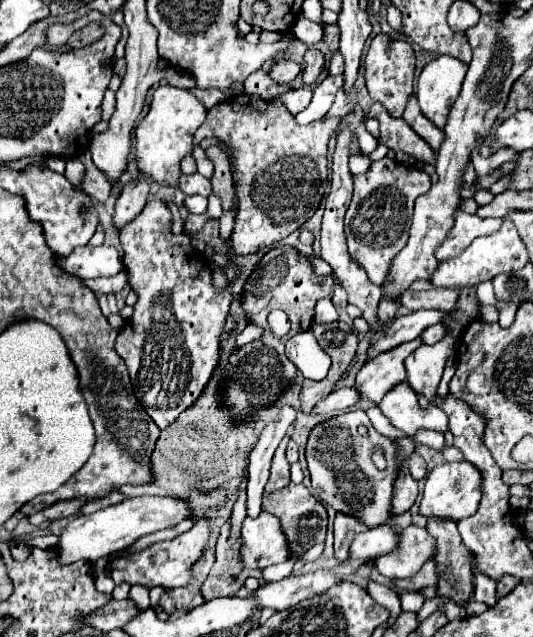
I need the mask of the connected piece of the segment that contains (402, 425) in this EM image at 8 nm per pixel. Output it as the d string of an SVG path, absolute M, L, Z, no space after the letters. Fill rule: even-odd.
M402 383L390 389L386 397L380 401L382 413L390 419L390 423L404 431L408 437L414 437L420 429L446 429L448 417L442 413L442 409L428 407L422 409L418 405L418 397L410 385Z

